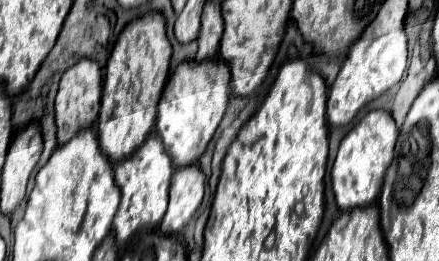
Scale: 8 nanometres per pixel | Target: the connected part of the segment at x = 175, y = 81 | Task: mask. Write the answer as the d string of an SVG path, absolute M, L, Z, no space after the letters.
M209 59L203 63L183 61L167 81L163 97L159 101L155 131L159 133L163 147L167 155L171 155L175 167L195 165L205 153L229 103L229 79L231 73L227 63L219 59Z

